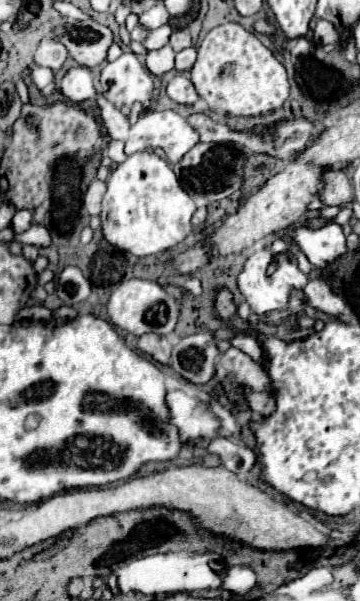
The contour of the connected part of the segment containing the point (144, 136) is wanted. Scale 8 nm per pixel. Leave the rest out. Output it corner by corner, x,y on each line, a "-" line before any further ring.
151,112
139,118
125,140
125,154
131,156
135,152
147,148
161,148
167,158
175,164
199,142
199,134
187,124
187,120
173,112

